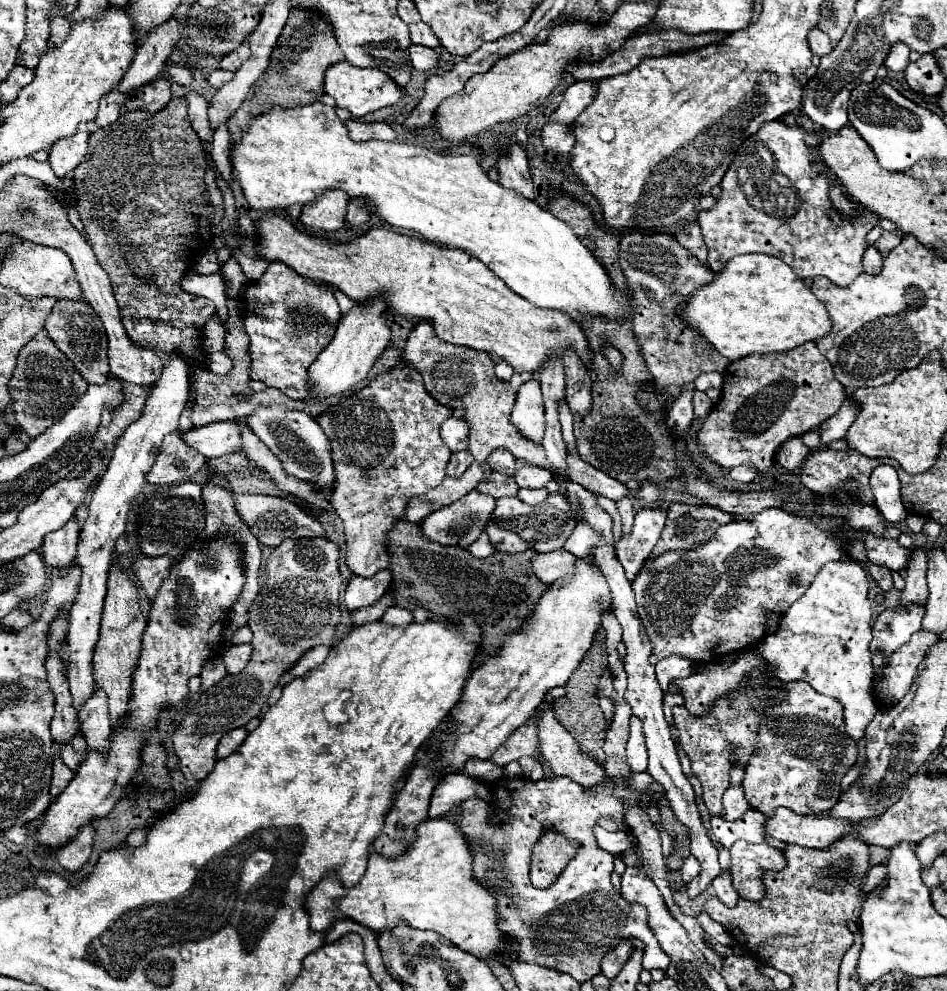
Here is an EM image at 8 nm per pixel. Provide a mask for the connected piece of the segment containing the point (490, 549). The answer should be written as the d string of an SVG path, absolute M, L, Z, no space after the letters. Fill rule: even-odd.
M482 532L482 534L478 536L478 540L472 542L466 550L468 550L472 556L476 556L476 558L486 558L486 556L490 556L490 554L496 552L494 546L490 546L490 540L486 538L486 532Z

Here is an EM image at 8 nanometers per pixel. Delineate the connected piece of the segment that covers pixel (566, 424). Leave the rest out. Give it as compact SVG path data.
M563 400L559 407L559 420L562 427L563 439L569 452L577 451L573 419L573 414L570 412L566 400Z

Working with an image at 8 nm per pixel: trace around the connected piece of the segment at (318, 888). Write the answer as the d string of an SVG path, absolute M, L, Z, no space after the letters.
M454 808L446 818L418 824L414 842L398 858L372 852L364 876L352 888L342 886L338 874L326 874L304 900L310 916L310 930L328 932L342 918L354 920L376 934L392 930L398 924L408 924L418 930L434 930L476 958L490 958L500 964L514 962L516 958L508 952L500 956L494 952L496 948L508 950L510 942L498 932L494 898L472 878L470 848L454 822L456 814L460 814L460 808Z

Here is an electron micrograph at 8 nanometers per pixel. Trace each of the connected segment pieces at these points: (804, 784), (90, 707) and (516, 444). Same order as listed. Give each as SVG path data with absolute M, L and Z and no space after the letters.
M808 682L784 684L786 702L768 706L760 742L746 766L742 788L750 806L766 816L784 806L796 814L822 814L840 800L840 782L856 762L858 746L842 726L842 704L818 694Z
M92 694L82 708L78 710L78 718L82 724L82 732L86 736L86 750L96 750L102 756L108 754L110 750L110 716L108 716L108 706L106 706L106 694Z
M422 320L410 334L406 344L406 358L408 364L414 366L426 384L428 394L438 400L440 404L448 408L466 408L466 424L470 426L470 446L468 450L476 460L486 460L492 450L504 446L508 448L516 458L524 458L536 466L550 468L550 462L546 458L546 452L540 444L534 444L526 440L512 424L510 412L516 402L516 390L510 386L510 382L504 382L496 378L494 374L494 358L488 352L462 348L454 344L442 342L432 324L428 320Z

